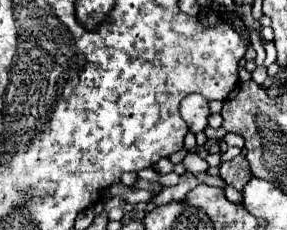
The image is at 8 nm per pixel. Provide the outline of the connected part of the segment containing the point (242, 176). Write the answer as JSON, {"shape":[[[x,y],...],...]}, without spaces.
{"shape":[[[236,156],[234,160],[222,162],[220,164],[220,178],[224,178],[228,186],[234,186],[241,192],[246,186],[246,182],[252,178],[248,160],[244,156]]]}

